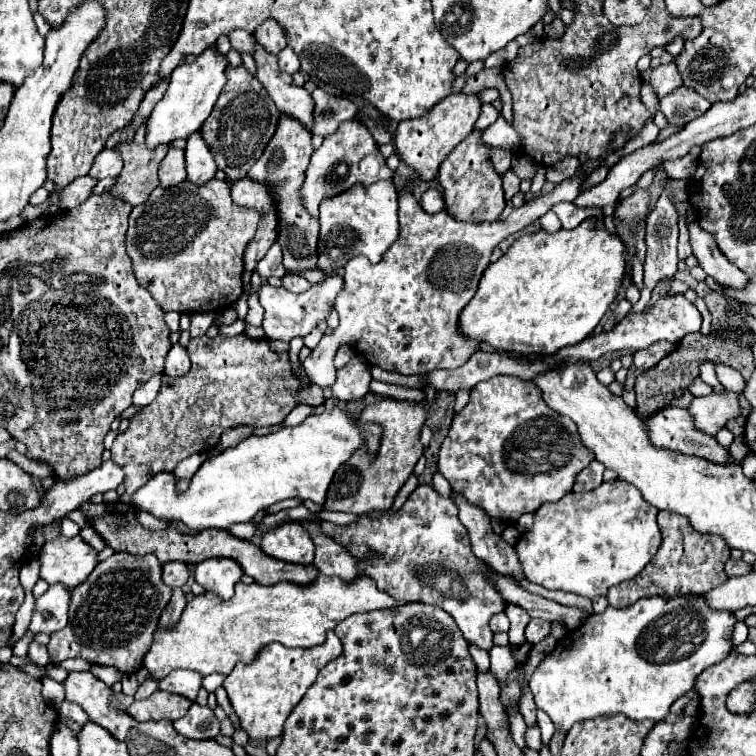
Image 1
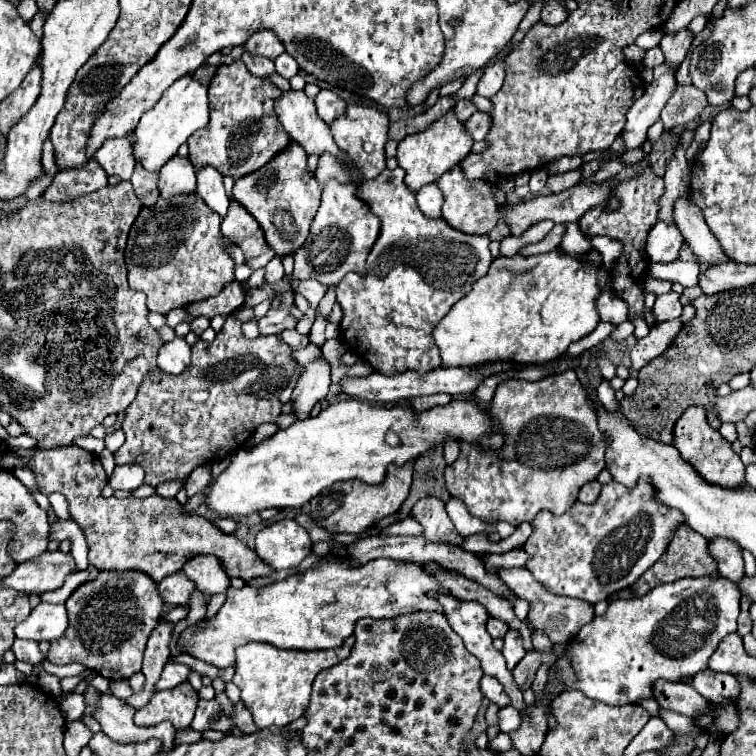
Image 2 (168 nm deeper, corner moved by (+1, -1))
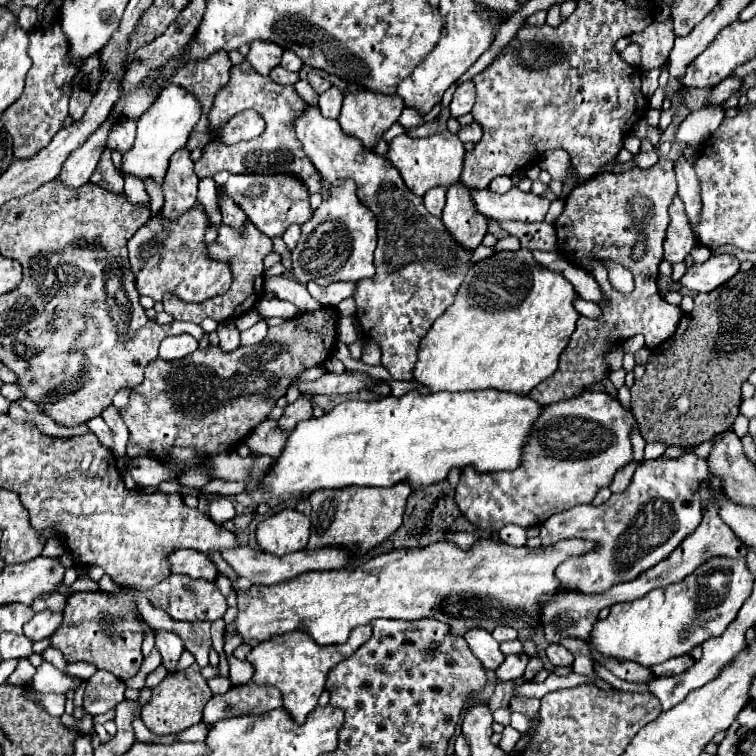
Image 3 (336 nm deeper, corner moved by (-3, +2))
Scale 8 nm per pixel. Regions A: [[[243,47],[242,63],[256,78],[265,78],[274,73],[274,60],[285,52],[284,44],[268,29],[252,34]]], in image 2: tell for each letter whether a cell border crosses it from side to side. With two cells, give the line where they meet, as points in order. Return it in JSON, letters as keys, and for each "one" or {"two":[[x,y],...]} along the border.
{"A":{"two":[[245,50],[259,54],[273,60]]}}

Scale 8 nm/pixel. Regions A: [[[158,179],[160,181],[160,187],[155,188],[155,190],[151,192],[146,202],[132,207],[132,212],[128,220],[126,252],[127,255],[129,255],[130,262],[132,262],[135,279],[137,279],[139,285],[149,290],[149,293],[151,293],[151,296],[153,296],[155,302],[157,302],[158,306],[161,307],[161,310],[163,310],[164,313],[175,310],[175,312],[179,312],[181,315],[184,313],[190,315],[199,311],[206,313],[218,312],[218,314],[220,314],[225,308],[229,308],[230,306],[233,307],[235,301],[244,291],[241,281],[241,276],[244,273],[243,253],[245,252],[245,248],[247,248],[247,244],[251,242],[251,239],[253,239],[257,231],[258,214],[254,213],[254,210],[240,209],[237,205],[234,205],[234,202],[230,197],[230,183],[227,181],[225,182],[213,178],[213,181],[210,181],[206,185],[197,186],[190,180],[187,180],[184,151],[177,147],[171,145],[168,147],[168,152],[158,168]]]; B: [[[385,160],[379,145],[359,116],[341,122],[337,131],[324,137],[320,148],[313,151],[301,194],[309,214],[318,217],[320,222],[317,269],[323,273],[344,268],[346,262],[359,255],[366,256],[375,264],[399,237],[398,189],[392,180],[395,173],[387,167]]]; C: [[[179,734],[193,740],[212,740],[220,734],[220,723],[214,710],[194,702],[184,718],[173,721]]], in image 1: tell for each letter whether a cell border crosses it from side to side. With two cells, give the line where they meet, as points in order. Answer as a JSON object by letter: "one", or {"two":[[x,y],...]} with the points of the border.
{"A":{"two":[[186,179],[169,187],[159,187]]},"B":{"two":[[391,179],[379,179],[367,185],[354,184],[327,196],[318,205],[318,216]]},"C":"one"}

